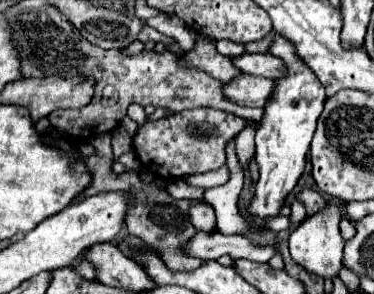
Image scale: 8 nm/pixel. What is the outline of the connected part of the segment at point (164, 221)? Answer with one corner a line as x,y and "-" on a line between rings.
111,133
96,134
94,138
94,148
96,148
96,154
90,156
86,160
86,166
90,168
92,172
92,186
88,186
88,190
84,194
80,194
78,200
86,198
86,196
92,196
92,194
98,194
98,192
104,192
104,190
122,190
122,192
128,192
128,218
126,218
126,226
128,226
128,232
136,238
140,238
144,244
148,244
150,248
158,250
158,254
162,256
164,264
170,268
170,270
196,270
202,260
198,258
188,258
180,246
184,242
188,242
188,238
192,238
192,234
196,234
194,226
188,222
188,208
192,204
200,204
200,202
192,202
192,200
176,200
172,198
166,190
160,190
152,184
144,184
140,180
138,170
126,170
122,174
114,174
111,170
113,164
112,146
111,146

